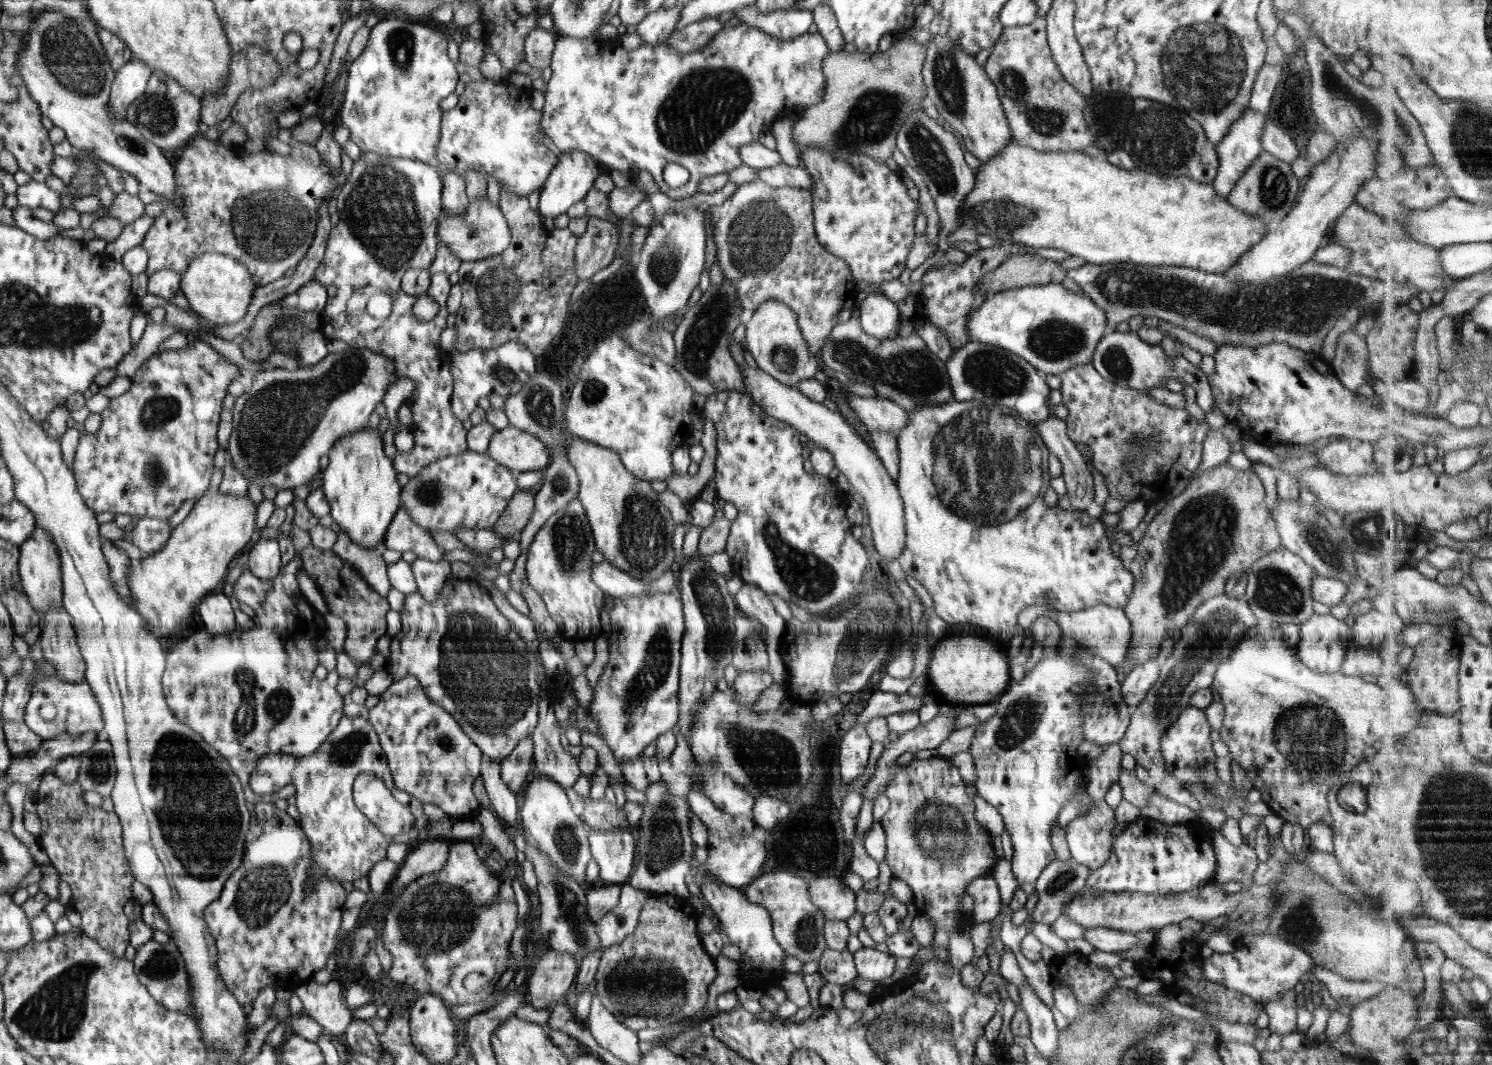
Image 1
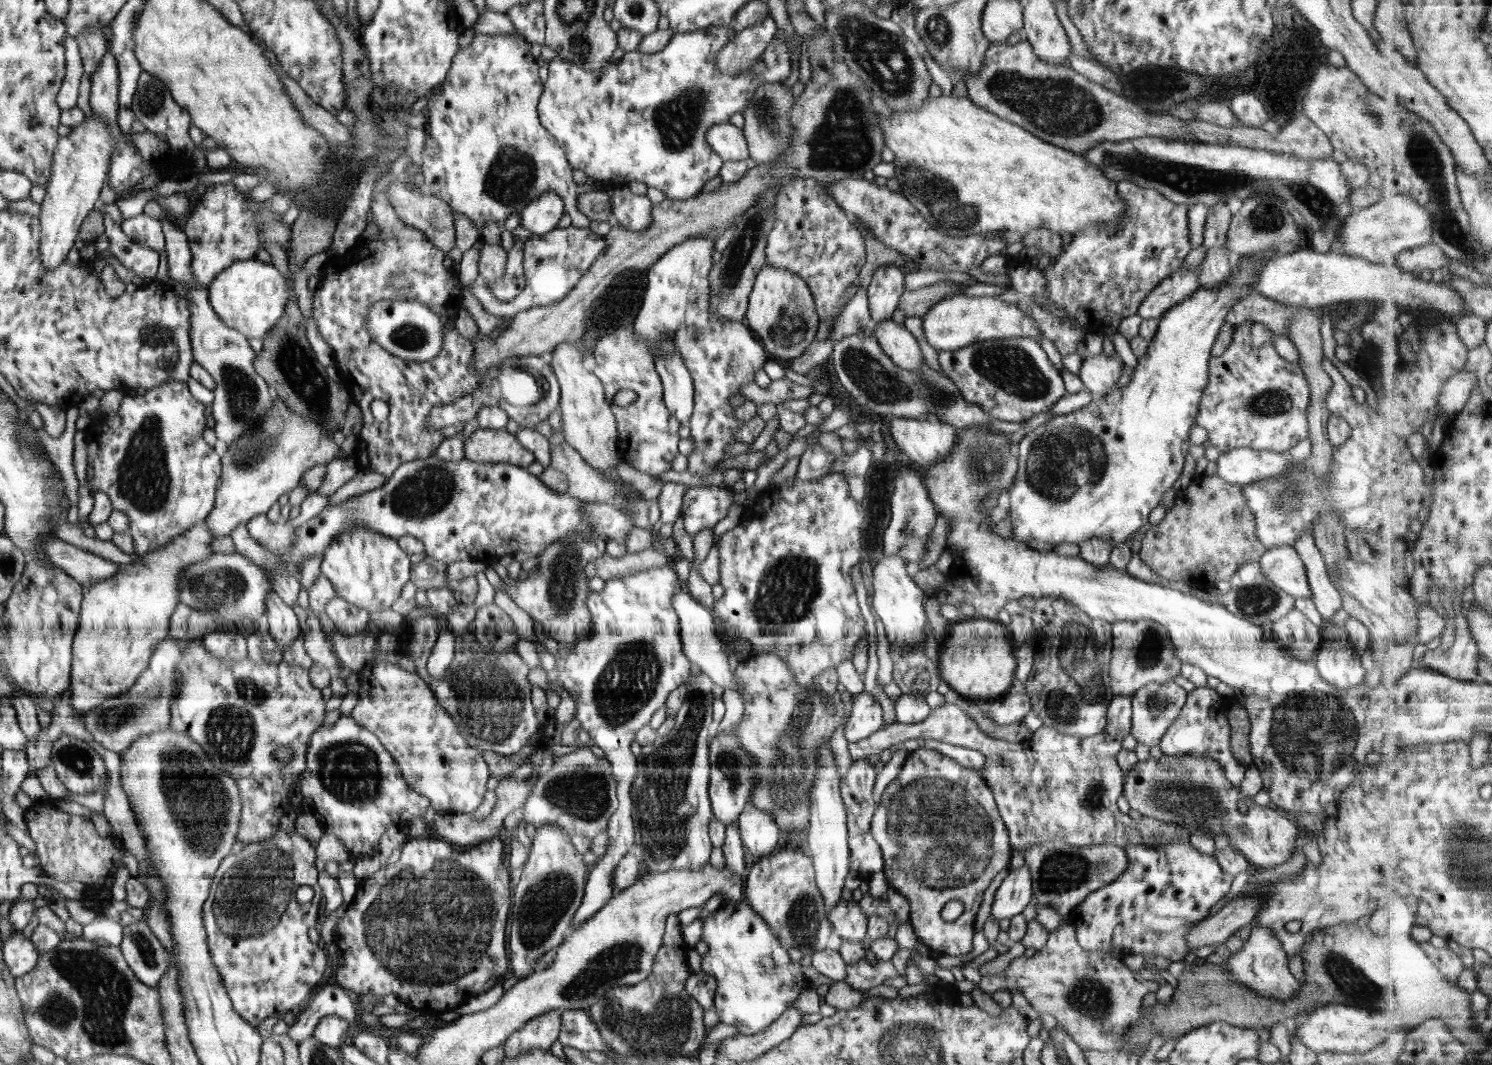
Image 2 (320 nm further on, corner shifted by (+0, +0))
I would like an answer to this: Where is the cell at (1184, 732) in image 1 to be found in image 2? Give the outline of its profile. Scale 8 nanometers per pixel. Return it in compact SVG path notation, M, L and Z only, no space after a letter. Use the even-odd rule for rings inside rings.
M1208 683L1196 686L1194 690L1187 694L1181 713L1162 735L1159 746L1162 754L1166 754L1166 756L1196 756L1214 760L1222 768L1226 780L1234 788L1239 788L1244 780L1247 766L1240 764L1232 756L1231 726L1227 711L1222 709L1222 700L1223 697Z

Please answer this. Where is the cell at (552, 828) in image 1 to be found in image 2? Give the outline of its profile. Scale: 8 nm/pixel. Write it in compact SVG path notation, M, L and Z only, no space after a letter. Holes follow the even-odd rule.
M556 825L536 828L520 881L514 890L513 912L510 916L510 966L520 979L534 972L537 960L545 952L556 949L572 927L574 914L584 897L585 880L590 866L582 859L565 830Z

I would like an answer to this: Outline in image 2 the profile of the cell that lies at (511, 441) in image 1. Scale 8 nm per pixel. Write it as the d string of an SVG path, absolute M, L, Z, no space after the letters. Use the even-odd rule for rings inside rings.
M479 429L464 439L464 459L477 463L506 463L527 469L534 461L534 454L527 450L515 435L506 429Z

